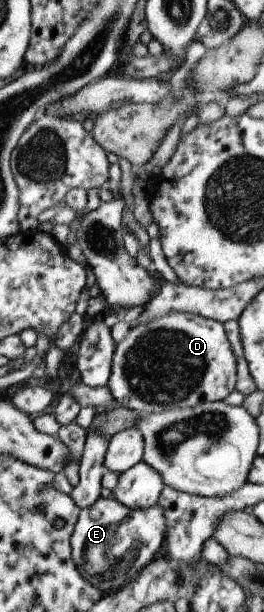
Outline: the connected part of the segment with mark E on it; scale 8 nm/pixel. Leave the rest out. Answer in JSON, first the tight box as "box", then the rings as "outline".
{"box":[70,496,166,594],"outline":[[[113,496],[100,497],[80,511],[70,539],[72,560],[86,582],[105,594],[113,593],[134,580],[156,558],[165,536],[166,516],[159,504],[132,510]]]}

